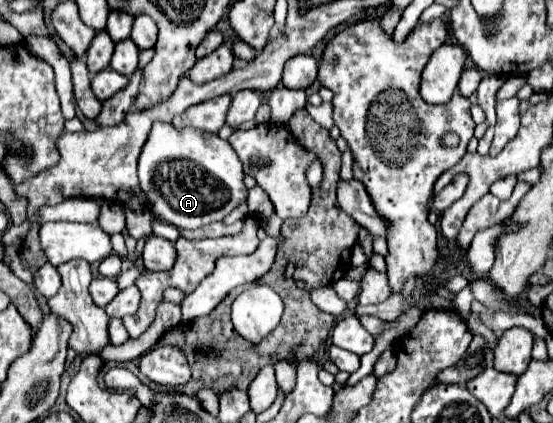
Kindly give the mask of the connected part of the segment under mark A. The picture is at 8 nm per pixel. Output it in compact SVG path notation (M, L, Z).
M153 122L149 138L139 156L139 186L149 198L149 210L163 222L177 228L199 228L223 220L247 198L243 166L235 150L217 134L185 128L177 130L167 122Z

